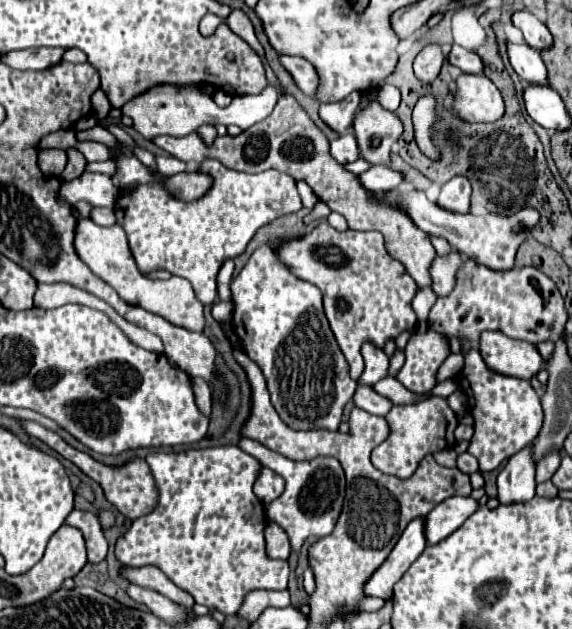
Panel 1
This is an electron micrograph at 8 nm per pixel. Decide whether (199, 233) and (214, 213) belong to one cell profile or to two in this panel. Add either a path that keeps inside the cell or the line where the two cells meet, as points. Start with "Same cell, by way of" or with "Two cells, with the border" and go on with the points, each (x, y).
Same cell, by way of (207, 222)

